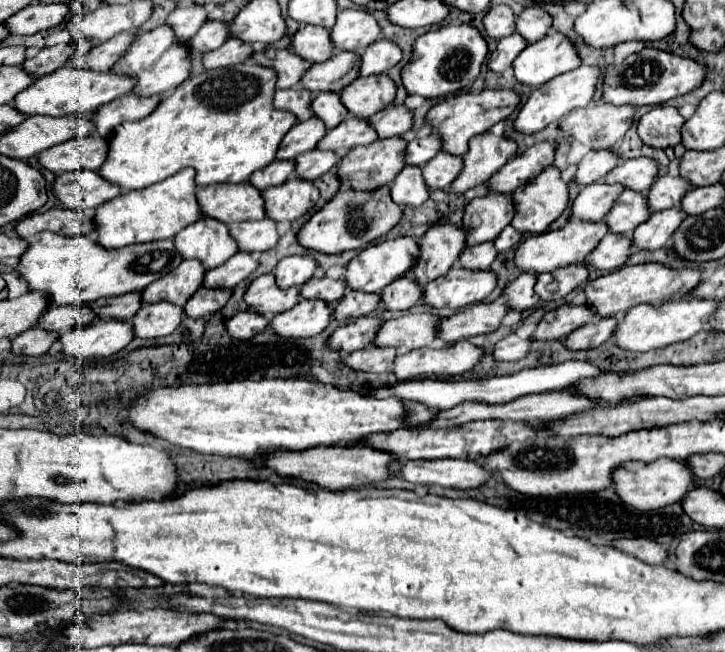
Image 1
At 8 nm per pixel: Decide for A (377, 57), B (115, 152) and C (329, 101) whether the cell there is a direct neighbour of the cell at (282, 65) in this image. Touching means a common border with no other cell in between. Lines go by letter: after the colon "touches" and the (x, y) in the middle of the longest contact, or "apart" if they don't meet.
A: apart
B: touches (267, 67)
C: apart

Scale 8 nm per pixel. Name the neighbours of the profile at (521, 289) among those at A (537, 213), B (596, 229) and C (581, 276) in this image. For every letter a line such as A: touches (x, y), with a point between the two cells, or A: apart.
A: apart
B: touches (529, 272)
C: touches (535, 290)

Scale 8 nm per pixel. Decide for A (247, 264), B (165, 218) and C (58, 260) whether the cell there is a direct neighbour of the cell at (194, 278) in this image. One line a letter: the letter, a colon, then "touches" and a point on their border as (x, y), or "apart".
A: touches (203, 278)
B: apart
C: touches (161, 276)

